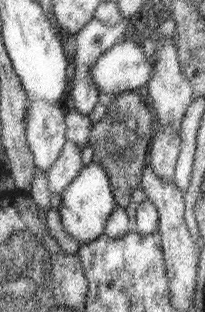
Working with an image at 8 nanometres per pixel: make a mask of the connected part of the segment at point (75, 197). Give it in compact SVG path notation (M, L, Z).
M91 162L77 174L75 180L67 186L62 196L62 204L58 208L61 216L63 229L79 244L89 244L105 235L106 224L118 207L117 199L114 197L113 185L106 169L102 165Z

